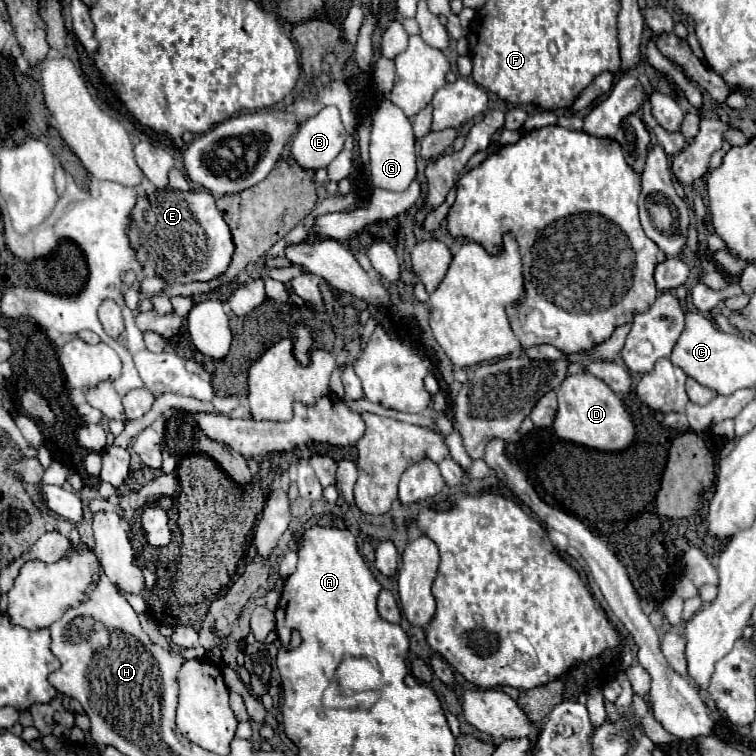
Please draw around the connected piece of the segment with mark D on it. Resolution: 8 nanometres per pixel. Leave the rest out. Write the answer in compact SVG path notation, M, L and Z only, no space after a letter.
M589 373L567 375L565 381L557 387L557 399L559 399L559 407L551 423L551 429L563 441L571 441L601 451L625 449L625 445L633 441L635 427L629 413L623 407L623 401L601 379Z

